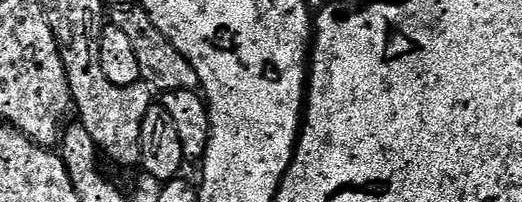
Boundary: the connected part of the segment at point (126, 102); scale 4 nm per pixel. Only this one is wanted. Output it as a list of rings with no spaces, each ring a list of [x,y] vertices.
[[[77,41],[70,49],[68,58],[73,61],[71,72],[68,74],[68,90],[71,102],[80,115],[80,121],[85,131],[85,136],[94,141],[96,147],[101,151],[106,151],[107,155],[118,165],[122,167],[136,167],[140,162],[140,139],[144,130],[144,119],[152,103],[153,88],[149,82],[140,80],[132,86],[118,87],[110,85],[101,73],[99,66],[92,66],[90,69],[90,59],[94,49],[92,43],[88,41]]]

